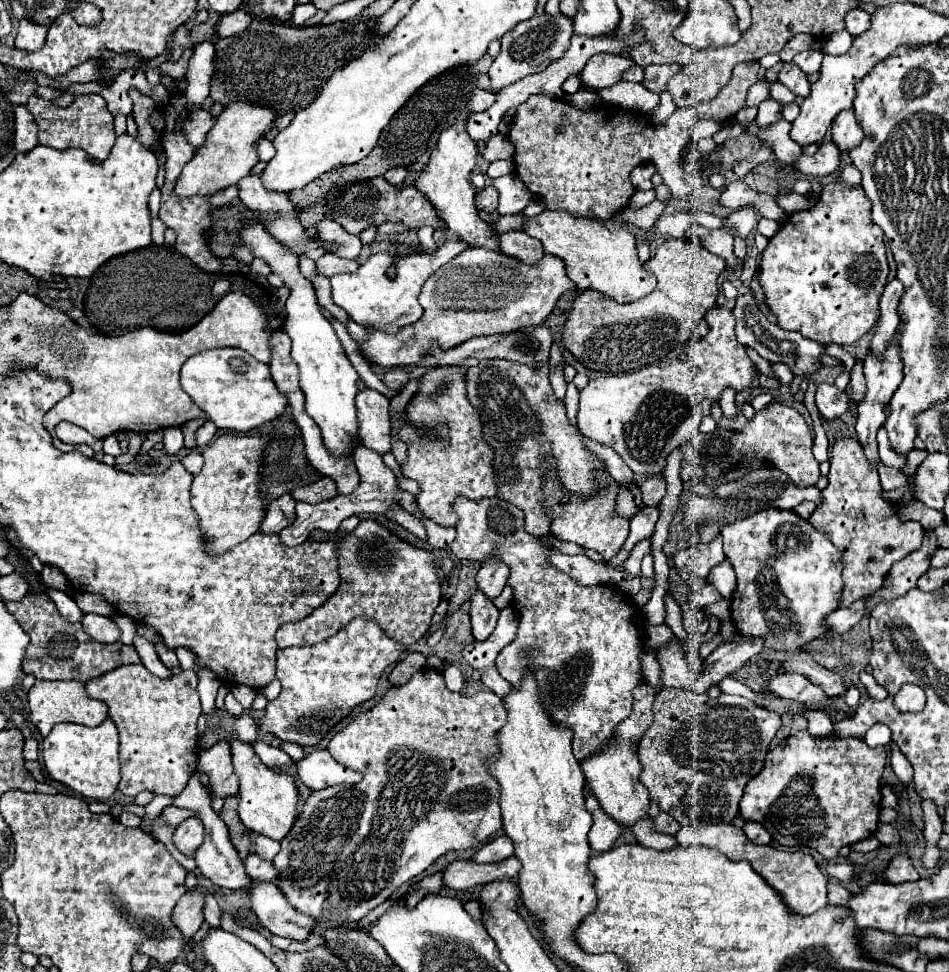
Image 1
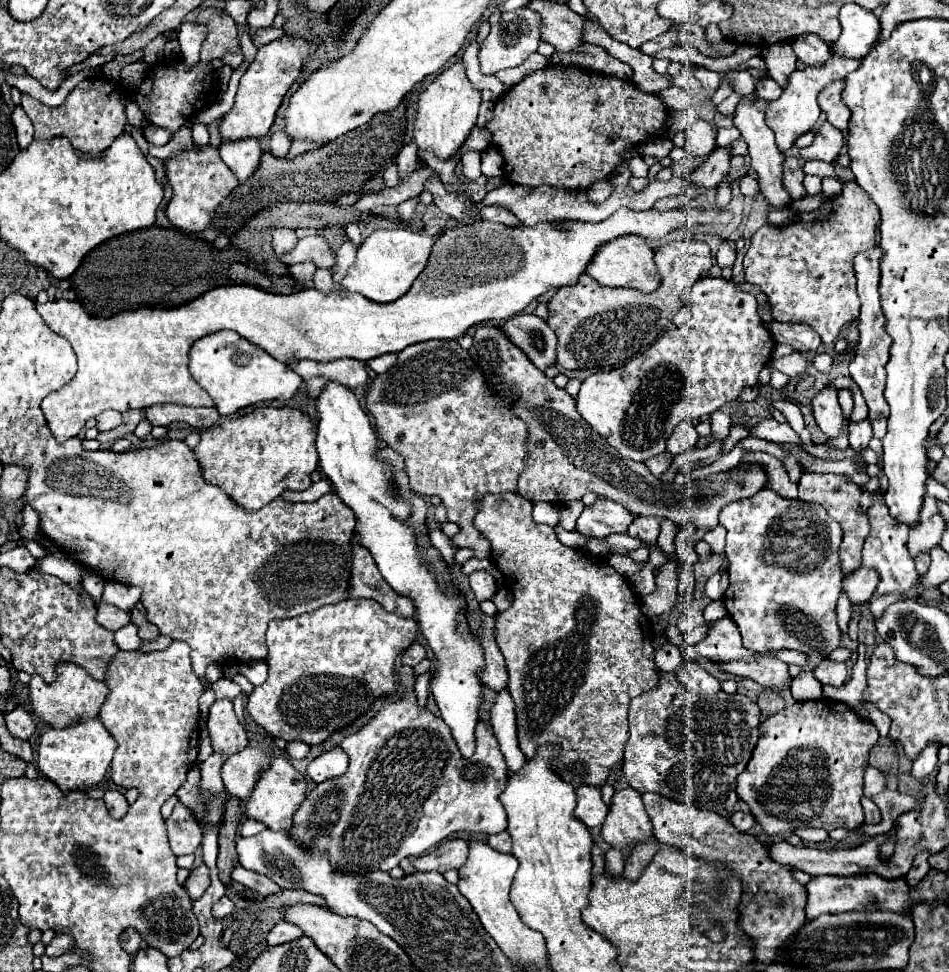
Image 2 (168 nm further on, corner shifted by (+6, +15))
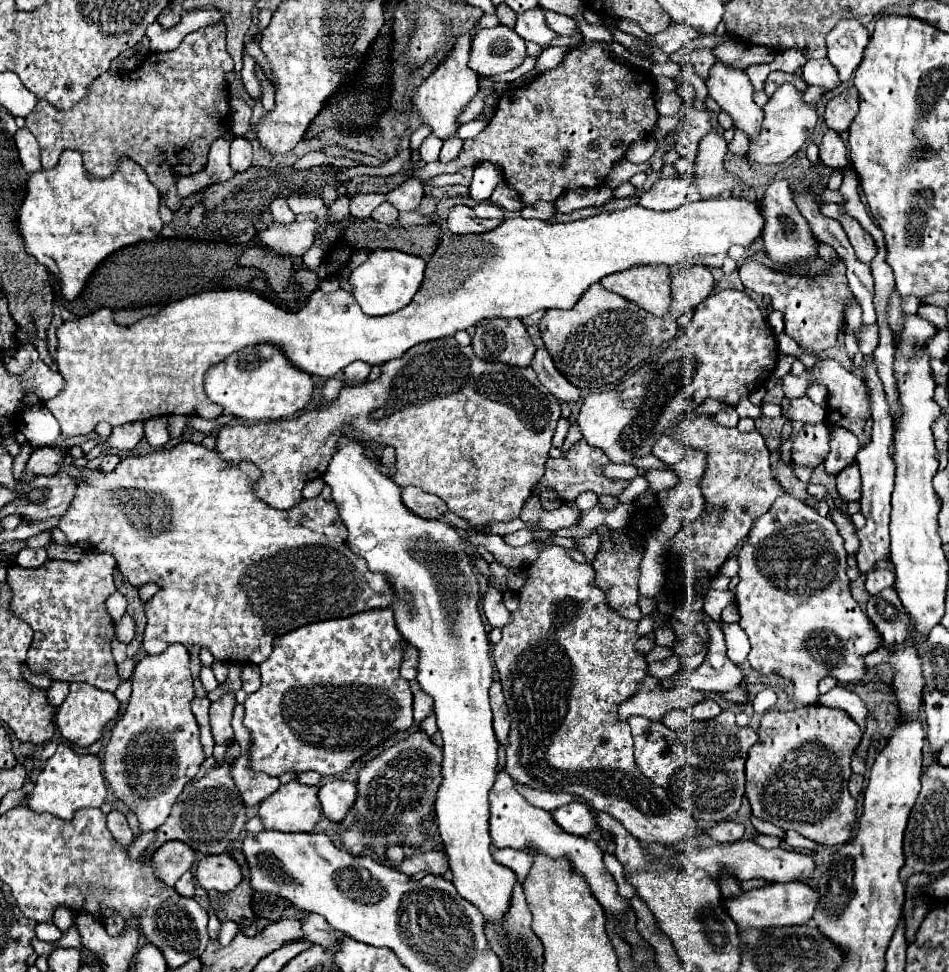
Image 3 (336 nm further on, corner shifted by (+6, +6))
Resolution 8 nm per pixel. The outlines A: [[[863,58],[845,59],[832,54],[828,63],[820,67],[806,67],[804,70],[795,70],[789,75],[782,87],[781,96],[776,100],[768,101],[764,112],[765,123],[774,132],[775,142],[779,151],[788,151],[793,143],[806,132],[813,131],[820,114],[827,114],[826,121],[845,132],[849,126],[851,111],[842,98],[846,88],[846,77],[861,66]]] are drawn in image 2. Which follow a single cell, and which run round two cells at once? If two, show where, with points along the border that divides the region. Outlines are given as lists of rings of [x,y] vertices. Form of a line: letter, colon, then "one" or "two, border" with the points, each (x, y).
A: two, border (843, 81), (835, 80), (818, 95), (817, 102), (822, 111)

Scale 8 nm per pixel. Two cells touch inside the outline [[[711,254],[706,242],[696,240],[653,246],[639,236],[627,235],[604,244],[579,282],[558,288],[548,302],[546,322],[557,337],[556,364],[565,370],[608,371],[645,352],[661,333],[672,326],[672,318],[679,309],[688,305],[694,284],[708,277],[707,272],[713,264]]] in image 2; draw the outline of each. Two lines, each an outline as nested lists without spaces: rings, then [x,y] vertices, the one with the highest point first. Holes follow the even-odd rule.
[[[627,235],[604,244],[589,264],[588,276],[607,287],[634,288],[638,292],[650,293],[661,285],[660,273],[654,260],[655,246],[639,236]]]
[[[672,241],[665,246],[657,244],[654,249],[654,260],[660,273],[661,285],[650,293],[638,292],[634,288],[602,286],[587,273],[581,275],[579,282],[574,286],[558,288],[548,302],[549,316],[546,320],[557,337],[556,364],[565,370],[608,371],[645,352],[661,333],[672,326],[672,318],[679,309],[688,305],[694,284],[708,277],[707,272],[713,264],[711,254],[710,246],[704,241]]]

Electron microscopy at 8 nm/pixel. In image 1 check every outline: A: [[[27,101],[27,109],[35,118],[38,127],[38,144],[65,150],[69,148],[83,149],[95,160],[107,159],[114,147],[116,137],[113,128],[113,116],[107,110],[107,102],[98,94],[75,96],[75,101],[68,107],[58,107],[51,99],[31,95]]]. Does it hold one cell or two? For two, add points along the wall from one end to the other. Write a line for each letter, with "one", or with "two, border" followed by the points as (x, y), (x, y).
A: one

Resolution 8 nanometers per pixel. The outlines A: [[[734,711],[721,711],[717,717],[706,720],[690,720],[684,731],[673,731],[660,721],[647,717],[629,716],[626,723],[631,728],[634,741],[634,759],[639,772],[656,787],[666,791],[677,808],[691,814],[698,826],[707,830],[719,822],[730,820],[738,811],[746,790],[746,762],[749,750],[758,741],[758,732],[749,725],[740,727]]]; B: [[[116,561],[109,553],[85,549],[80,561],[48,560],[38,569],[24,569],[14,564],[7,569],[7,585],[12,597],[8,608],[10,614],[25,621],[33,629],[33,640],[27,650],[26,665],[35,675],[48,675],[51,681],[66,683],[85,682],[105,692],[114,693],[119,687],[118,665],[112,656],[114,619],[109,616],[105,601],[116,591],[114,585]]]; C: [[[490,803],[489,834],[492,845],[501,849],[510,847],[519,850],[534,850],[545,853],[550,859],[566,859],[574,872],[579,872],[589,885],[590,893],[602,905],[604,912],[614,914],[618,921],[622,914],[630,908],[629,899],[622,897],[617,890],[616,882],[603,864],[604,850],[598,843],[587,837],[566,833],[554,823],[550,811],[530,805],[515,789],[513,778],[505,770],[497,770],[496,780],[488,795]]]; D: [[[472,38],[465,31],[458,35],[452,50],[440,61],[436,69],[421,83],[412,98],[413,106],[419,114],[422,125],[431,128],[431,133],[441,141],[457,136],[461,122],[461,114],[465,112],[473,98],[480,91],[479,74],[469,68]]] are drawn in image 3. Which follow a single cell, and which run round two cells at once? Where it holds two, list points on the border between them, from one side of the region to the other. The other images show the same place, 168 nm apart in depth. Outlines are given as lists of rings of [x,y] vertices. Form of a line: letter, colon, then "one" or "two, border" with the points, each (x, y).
A: one
B: one
C: one
D: one

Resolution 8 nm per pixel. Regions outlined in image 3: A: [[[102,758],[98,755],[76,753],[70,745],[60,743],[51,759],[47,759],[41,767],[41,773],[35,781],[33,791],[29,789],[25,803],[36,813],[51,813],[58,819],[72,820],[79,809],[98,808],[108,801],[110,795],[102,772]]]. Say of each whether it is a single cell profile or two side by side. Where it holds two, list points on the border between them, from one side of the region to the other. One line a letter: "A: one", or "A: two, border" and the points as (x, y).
A: one

